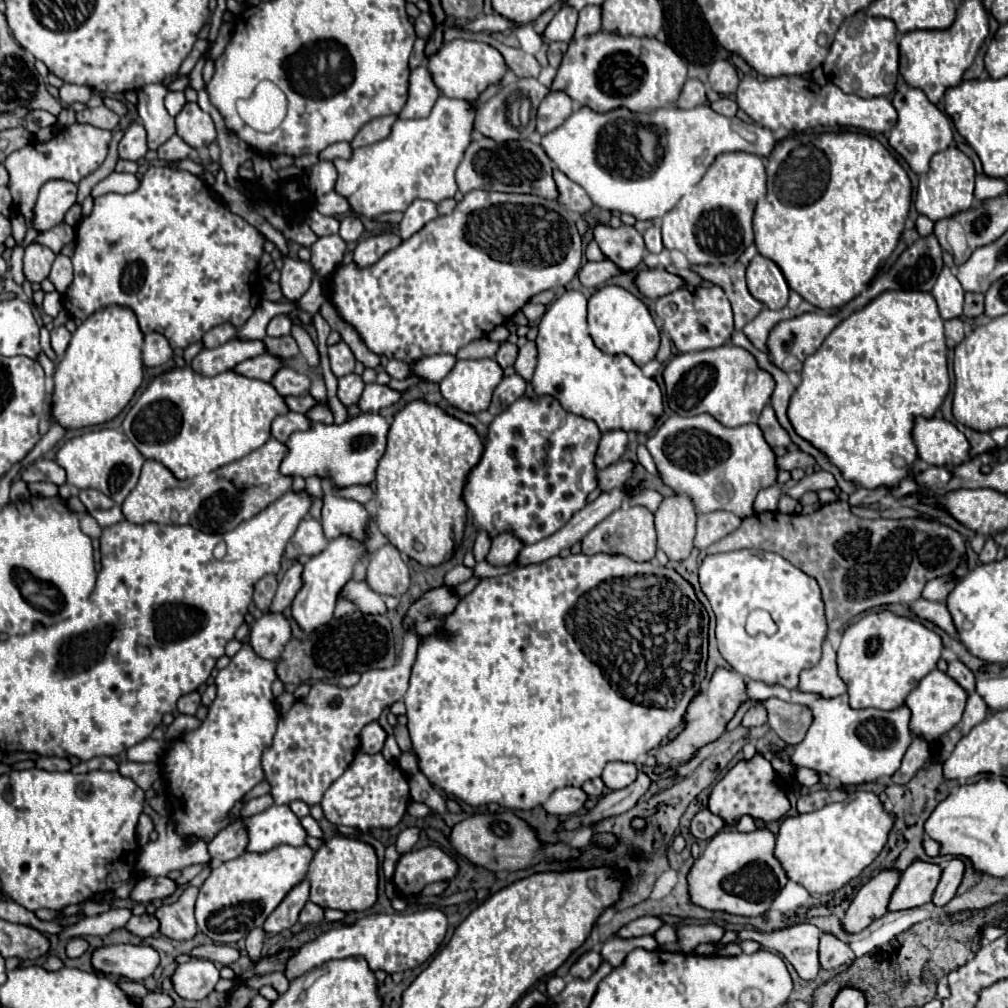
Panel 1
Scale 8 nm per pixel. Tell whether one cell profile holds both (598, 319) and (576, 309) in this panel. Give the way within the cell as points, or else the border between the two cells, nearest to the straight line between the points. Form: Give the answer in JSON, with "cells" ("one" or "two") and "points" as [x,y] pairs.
{"cells":"two","points":[[587,295],[587,323],[589,335],[593,339],[593,343],[607,355],[627,355],[641,368]]}

